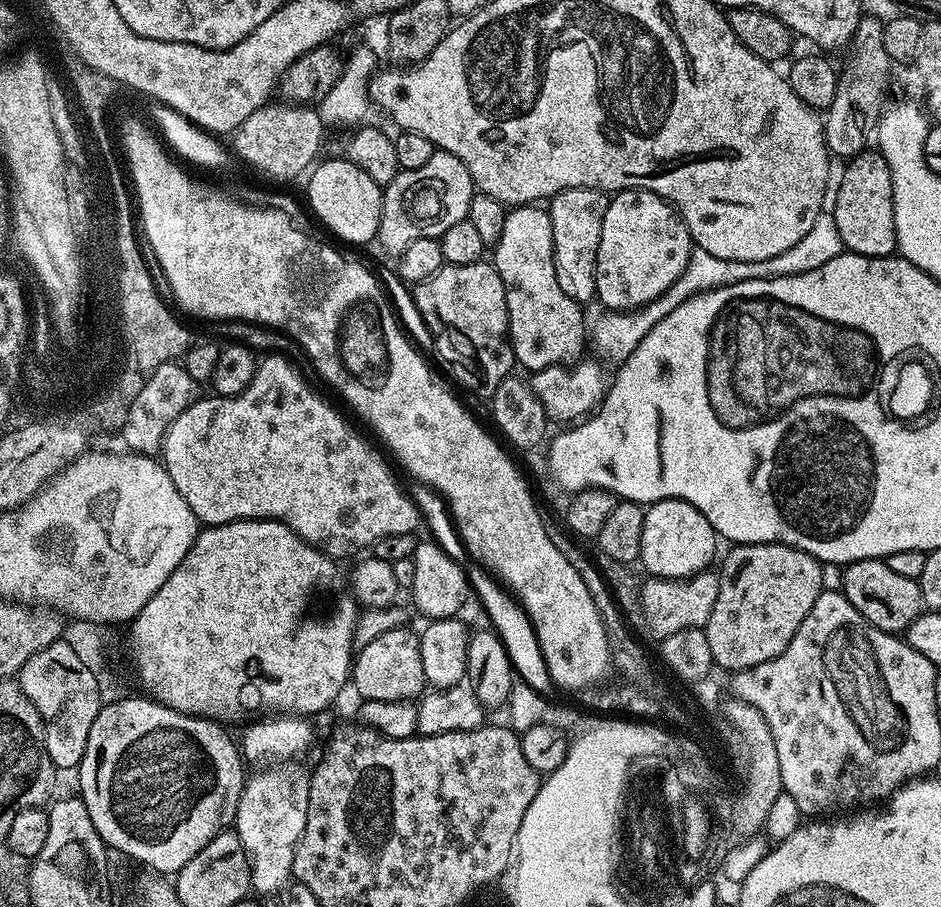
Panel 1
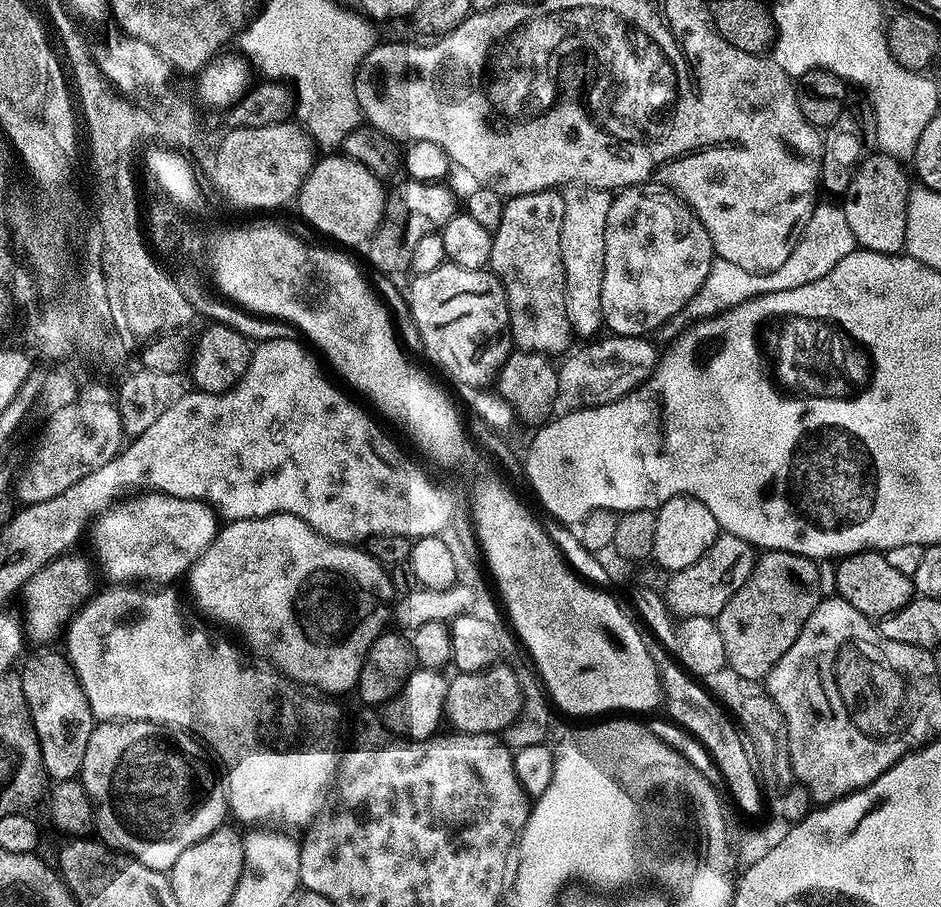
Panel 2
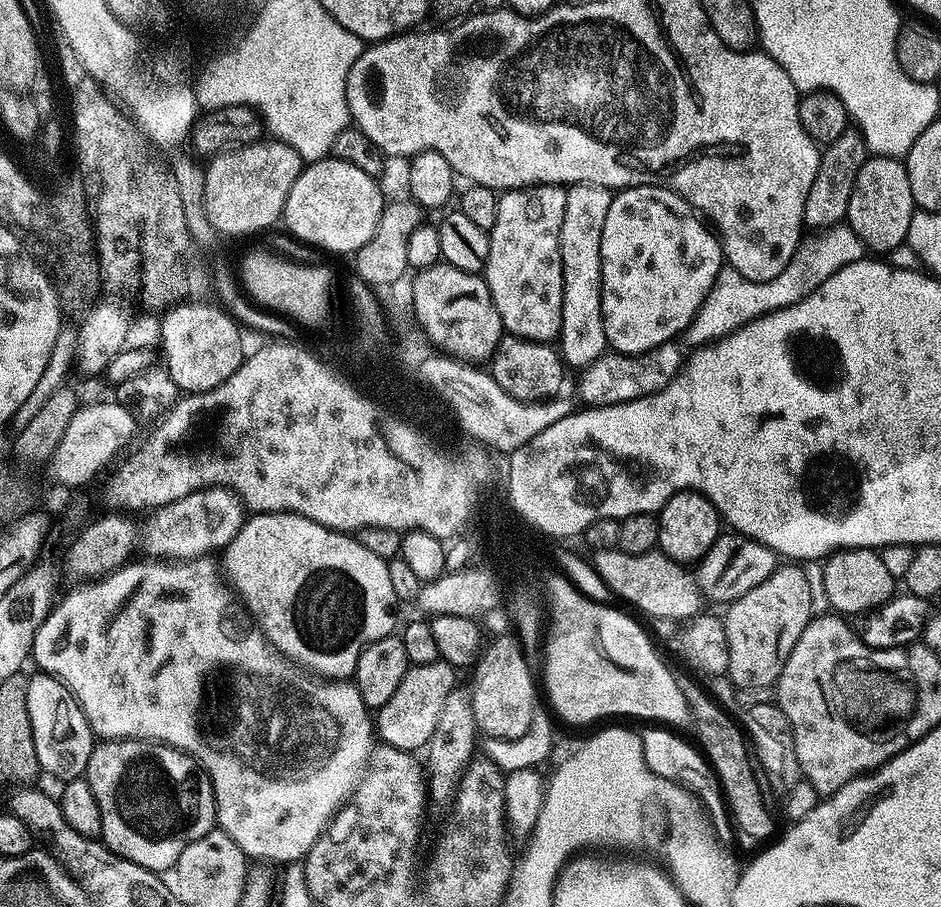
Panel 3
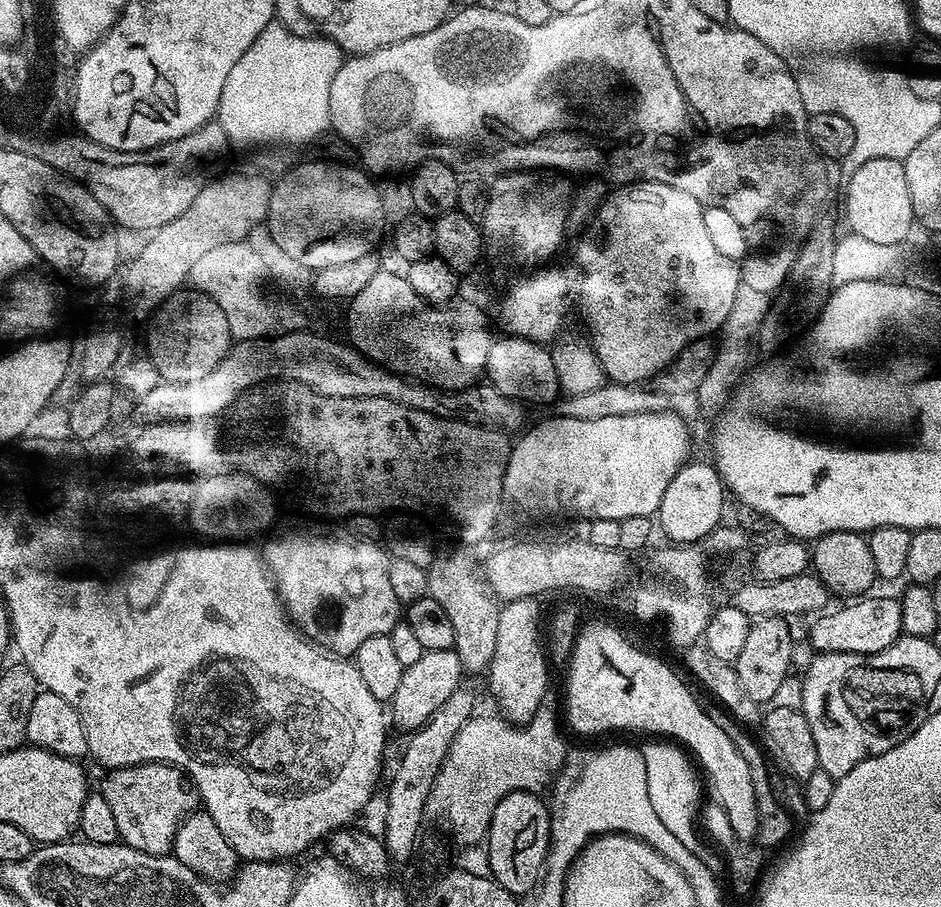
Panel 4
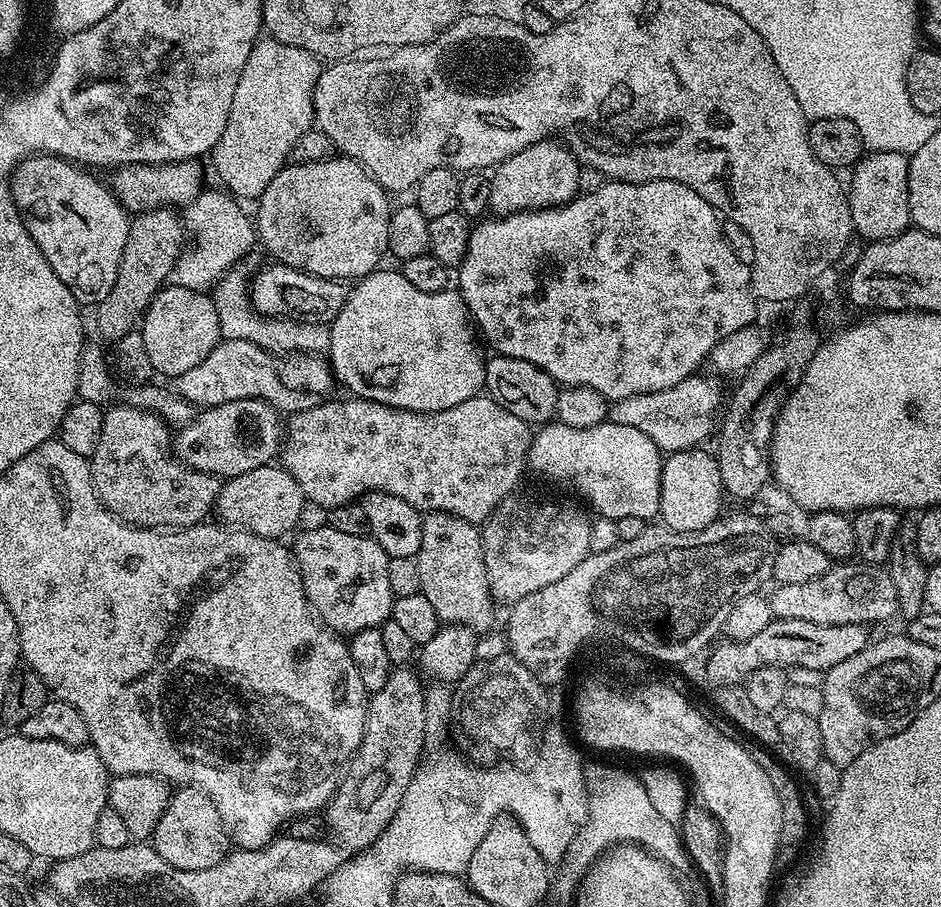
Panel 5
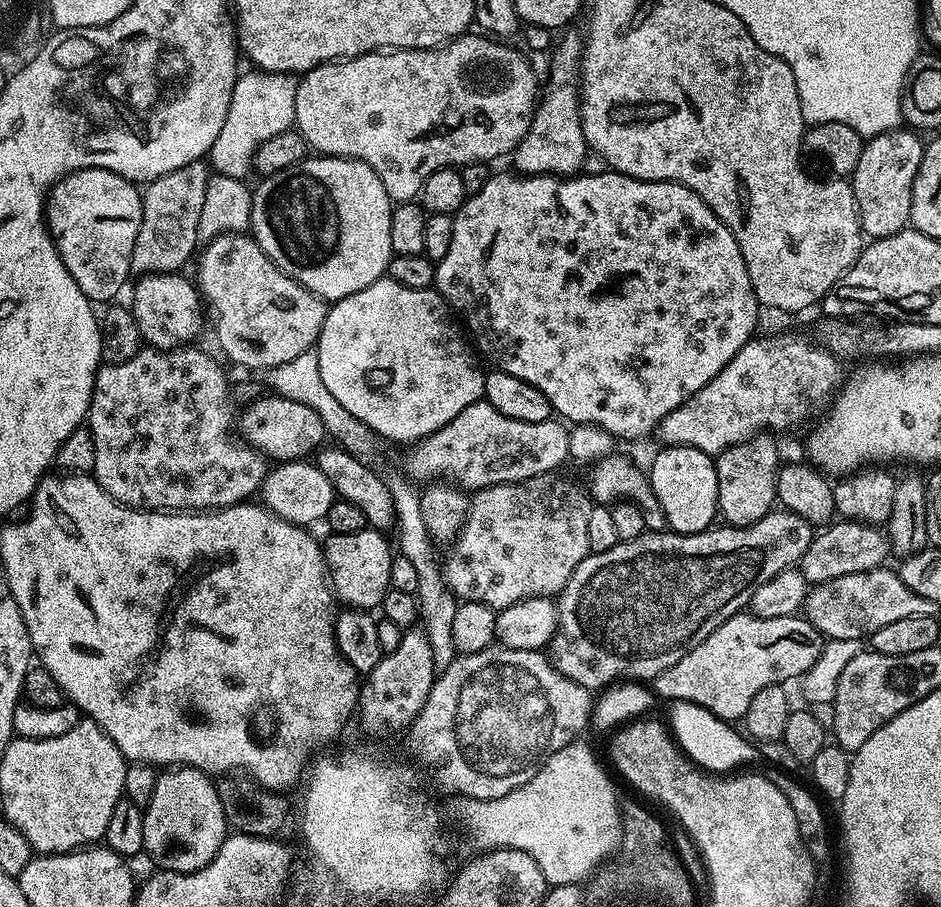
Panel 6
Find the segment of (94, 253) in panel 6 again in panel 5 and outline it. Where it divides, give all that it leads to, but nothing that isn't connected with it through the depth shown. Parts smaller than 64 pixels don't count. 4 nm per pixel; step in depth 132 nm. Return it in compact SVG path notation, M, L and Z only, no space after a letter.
M30 156L12 173L12 197L16 203L16 211L24 217L24 225L30 238L34 238L46 262L50 262L54 274L58 274L58 278L66 282L66 286L80 305L97 306L106 298L118 277L130 216L121 206L120 199L112 193L111 187L88 172L91 171L58 156Z

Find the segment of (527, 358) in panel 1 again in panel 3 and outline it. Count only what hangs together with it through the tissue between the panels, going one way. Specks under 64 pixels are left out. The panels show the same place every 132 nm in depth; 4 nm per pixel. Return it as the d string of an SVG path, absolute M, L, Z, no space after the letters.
M558 184L509 188L500 196L498 222L494 222L488 233L490 254L482 275L507 335L541 342L552 342L559 337L562 326L562 214L566 214L566 191Z

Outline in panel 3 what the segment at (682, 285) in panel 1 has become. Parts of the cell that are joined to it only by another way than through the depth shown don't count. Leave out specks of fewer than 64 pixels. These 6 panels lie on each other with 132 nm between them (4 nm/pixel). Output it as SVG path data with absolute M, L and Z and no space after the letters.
M841 222L834 227L821 231L814 240L805 241L790 258L786 270L766 282L754 282L738 270L731 266L724 266L720 269L720 274L706 302L692 320L692 325L682 333L682 340L685 345L709 346L723 339L724 336L731 335L732 332L739 331L740 328L751 323L752 320L759 319L771 312L777 312L783 308L797 304L802 298L809 296L830 274L838 274L842 266L850 266L850 262L858 262L865 259L866 249L864 240L854 234L854 230L849 228L847 223Z

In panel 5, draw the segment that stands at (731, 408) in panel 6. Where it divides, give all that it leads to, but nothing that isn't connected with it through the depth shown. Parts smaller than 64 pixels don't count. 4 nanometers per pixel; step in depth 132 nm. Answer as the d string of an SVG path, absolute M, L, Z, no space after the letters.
M704 375L687 376L682 382L678 382L678 386L670 386L666 390L634 394L630 398L611 401L608 420L618 426L642 430L642 434L646 434L646 438L650 438L650 442L654 442L654 446L658 446L664 454L703 445L704 439L713 435L718 424L718 413L722 408L721 381L711 375Z

